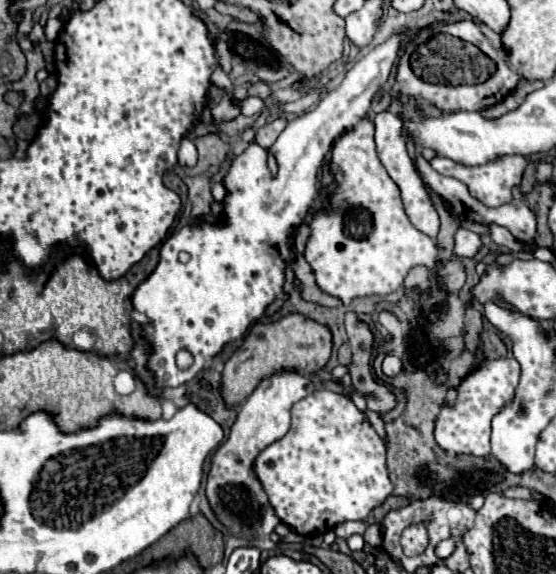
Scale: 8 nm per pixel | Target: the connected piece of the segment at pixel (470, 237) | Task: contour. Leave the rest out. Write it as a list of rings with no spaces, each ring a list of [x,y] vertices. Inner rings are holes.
[[[459,227],[455,231],[455,249],[453,249],[453,253],[457,255],[457,259],[475,257],[479,253],[481,245],[483,245],[481,235],[477,235],[477,233],[469,231],[469,229],[463,229],[463,227]]]

